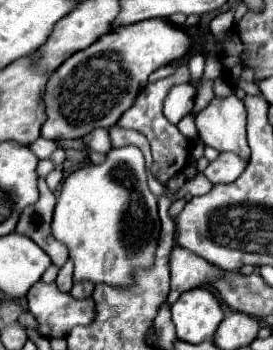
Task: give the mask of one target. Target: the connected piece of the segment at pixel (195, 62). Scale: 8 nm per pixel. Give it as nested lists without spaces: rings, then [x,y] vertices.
[[[194,54],[194,56],[188,60],[188,68],[190,68],[192,80],[198,82],[198,80],[202,78],[202,70],[204,70],[204,56],[202,56],[202,54]]]

